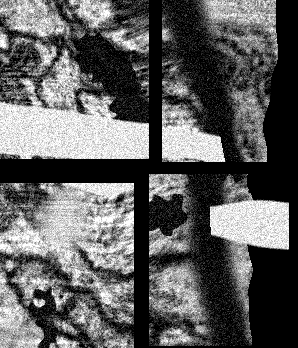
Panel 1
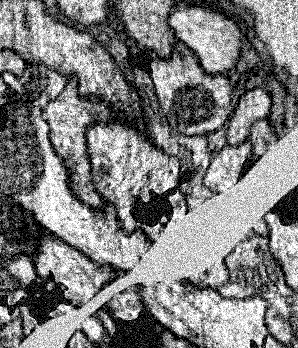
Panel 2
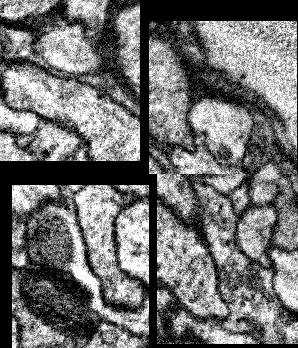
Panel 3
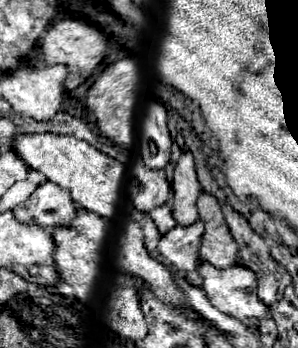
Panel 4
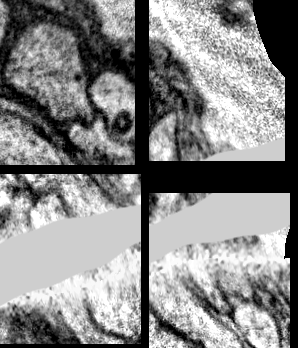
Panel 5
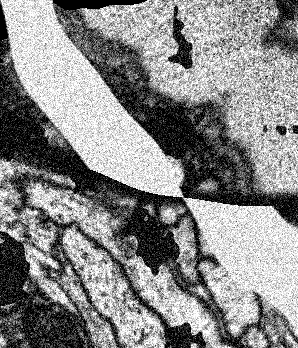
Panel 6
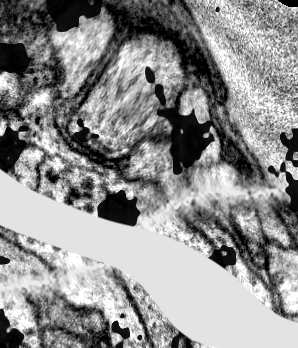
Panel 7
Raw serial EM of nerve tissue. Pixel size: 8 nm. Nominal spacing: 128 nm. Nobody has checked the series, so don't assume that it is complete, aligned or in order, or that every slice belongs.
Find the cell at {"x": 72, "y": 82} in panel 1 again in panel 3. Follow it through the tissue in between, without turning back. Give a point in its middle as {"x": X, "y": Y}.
{"x": 99, "y": 202}

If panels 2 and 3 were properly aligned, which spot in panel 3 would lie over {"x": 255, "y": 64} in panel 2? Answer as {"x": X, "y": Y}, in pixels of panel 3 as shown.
{"x": 266, "y": 137}

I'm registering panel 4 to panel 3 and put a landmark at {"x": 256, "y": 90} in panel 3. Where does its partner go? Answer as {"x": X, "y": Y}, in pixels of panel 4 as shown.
{"x": 172, "y": 78}

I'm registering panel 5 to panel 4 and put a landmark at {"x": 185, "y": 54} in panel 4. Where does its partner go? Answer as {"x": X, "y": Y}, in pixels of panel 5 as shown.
{"x": 167, "y": 5}

